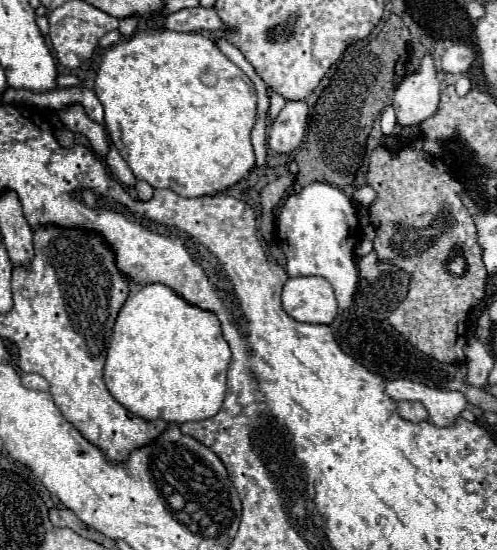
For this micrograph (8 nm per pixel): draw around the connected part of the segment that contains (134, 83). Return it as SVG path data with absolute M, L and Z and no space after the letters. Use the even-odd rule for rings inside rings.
M157 28L157 30L143 30L139 34L133 34L133 36L125 38L125 40L119 40L111 48L107 48L101 56L101 68L99 68L97 78L95 78L95 94L97 94L99 102L103 104L105 126L109 130L109 136L111 136L113 144L117 146L121 156L131 166L135 178L141 178L141 180L149 182L153 188L169 188L169 190L177 192L183 198L211 196L215 192L221 192L225 188L231 188L231 186L247 180L253 166L255 166L255 152L253 152L253 146L251 146L251 130L253 130L255 118L257 118L257 92L255 92L255 86L247 78L247 74L241 68L237 68L217 48L217 44L213 40L205 38L199 32L181 34L181 32L171 32L171 30Z

